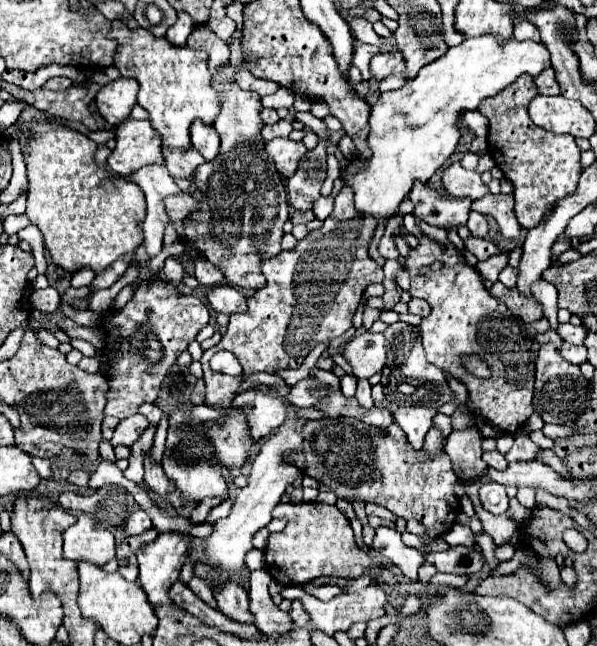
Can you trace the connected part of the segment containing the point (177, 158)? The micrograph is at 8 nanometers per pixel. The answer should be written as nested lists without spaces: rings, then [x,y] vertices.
[[[190,149],[186,153],[172,151],[172,153],[164,153],[164,157],[166,157],[166,167],[172,177],[190,179],[190,181],[194,179],[196,169],[204,163],[204,157],[196,149]]]

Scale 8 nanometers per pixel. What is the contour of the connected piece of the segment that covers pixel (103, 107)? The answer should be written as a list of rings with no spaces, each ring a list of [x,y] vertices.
[[[120,77],[100,87],[96,95],[98,111],[110,125],[118,125],[120,121],[124,121],[124,117],[130,115],[132,107],[136,105],[136,93],[138,93],[136,79]]]

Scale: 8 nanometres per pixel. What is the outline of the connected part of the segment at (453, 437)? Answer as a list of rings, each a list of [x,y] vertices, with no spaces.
[[[478,429],[452,431],[446,439],[446,453],[452,459],[452,471],[462,483],[472,483],[484,475],[488,469],[482,461],[482,433]]]

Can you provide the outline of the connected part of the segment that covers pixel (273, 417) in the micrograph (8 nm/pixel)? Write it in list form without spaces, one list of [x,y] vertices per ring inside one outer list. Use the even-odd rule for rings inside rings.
[[[252,387],[236,395],[234,407],[244,407],[250,435],[254,441],[266,437],[272,429],[280,427],[288,415],[288,401],[284,397],[274,395],[270,389]]]

